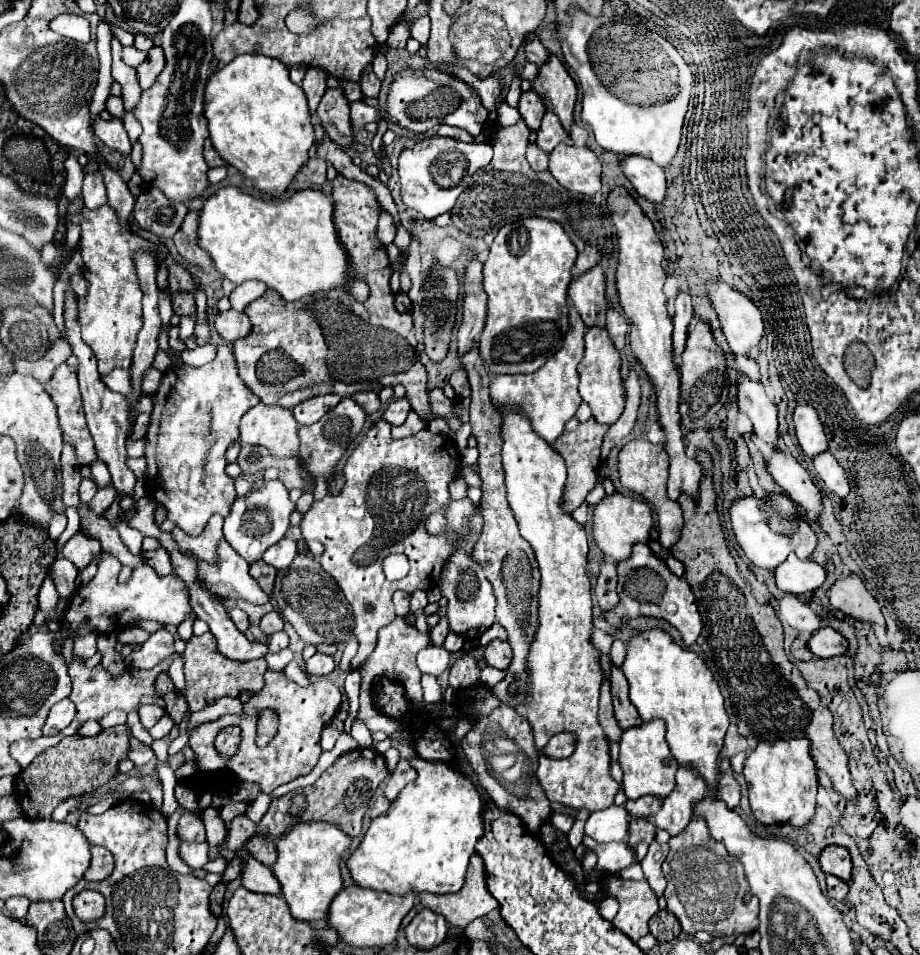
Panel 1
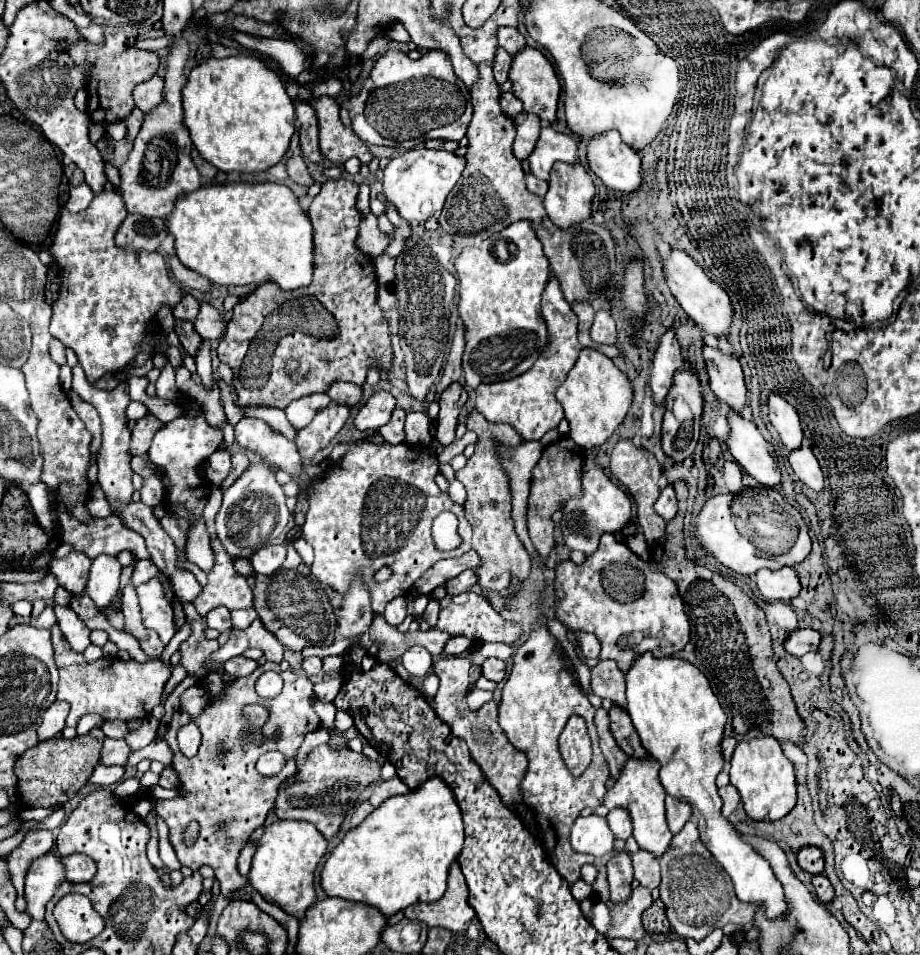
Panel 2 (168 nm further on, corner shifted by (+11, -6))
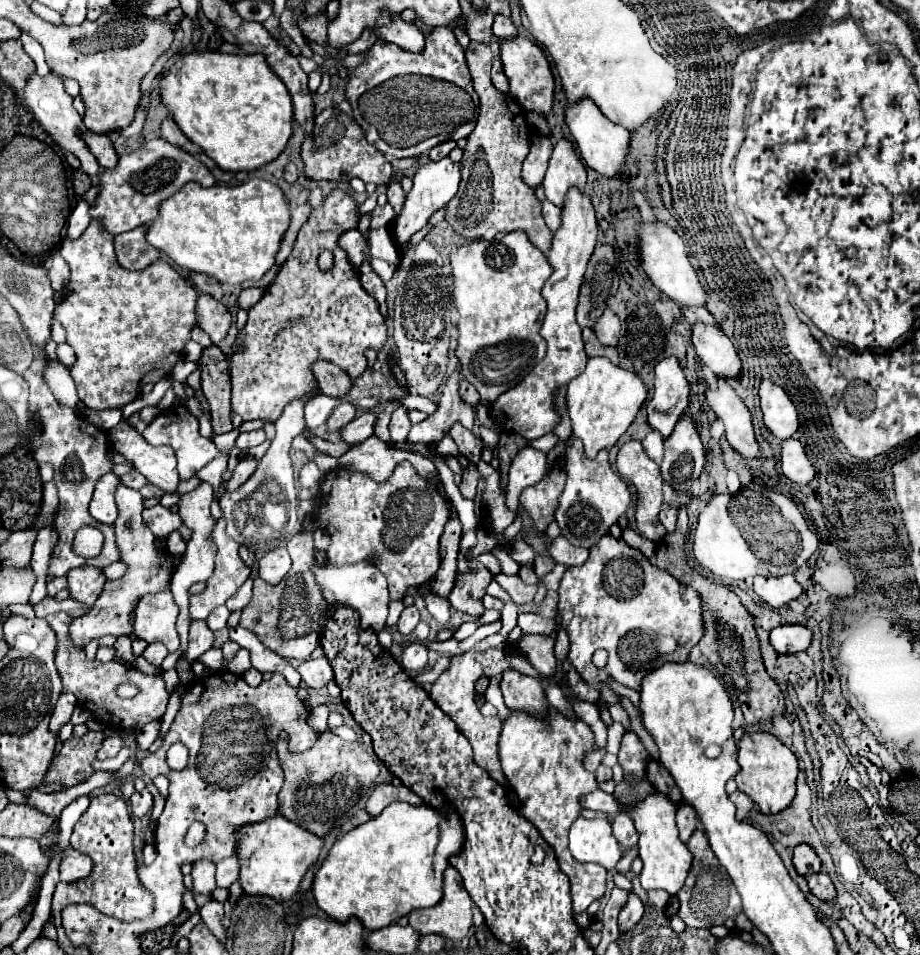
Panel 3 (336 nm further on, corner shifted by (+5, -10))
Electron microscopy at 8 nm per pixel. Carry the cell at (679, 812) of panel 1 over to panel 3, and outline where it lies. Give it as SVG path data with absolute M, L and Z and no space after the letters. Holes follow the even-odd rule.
M686 803L678 805L678 813L676 813L676 825L680 829L680 839L686 843L692 835L692 831L696 829L696 815L692 807L686 807Z

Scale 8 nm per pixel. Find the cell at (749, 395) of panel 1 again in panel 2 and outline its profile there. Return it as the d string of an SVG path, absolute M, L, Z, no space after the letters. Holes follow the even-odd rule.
M702 345L702 357L706 363L710 387L716 397L726 401L732 409L742 411L742 407L748 403L748 397L740 361L734 355L726 355L710 345Z

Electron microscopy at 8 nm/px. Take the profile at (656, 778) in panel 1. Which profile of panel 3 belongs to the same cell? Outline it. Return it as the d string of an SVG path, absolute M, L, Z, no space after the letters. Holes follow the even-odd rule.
M598 789L598 791L592 791L590 795L582 797L582 807L594 809L600 813L608 813L608 815L618 815L618 813L630 815L636 825L636 831L640 835L638 847L640 847L640 859L644 861L644 869L640 873L642 887L646 891L648 889L664 889L670 895L678 893L678 889L682 887L682 883L686 879L686 871L690 869L692 855L678 837L678 829L676 829L676 821L674 821L676 805L674 805L674 801L670 803L668 795L654 791L654 793L646 795L644 799L636 799L634 803L622 805L614 795L608 795L602 789Z

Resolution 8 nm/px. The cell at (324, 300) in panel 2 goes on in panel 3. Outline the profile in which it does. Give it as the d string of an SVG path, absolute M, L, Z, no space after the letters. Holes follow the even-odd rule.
M334 189L324 197L322 207L314 209L308 217L308 221L302 225L294 249L286 263L280 267L274 283L266 289L264 297L248 311L246 325L238 331L236 343L234 343L234 355L232 355L232 409L242 417L242 421L252 419L264 419L264 421L276 421L278 415L282 415L284 407L294 401L302 399L308 393L312 393L318 387L318 381L312 373L312 365L316 361L330 361L344 369L348 377L354 381L362 377L362 373L368 367L366 351L382 351L388 341L388 327L386 319L380 313L378 301L362 287L358 271L348 261L346 251L338 245L340 235L344 235L350 229L358 227L358 203L352 195L348 195L342 189ZM330 249L334 253L334 269L328 273L322 273L318 269L318 255Z

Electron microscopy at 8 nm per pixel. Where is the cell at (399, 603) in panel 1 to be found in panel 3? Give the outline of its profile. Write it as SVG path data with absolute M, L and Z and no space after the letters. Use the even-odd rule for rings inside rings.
M410 605L410 607L406 607L402 611L402 615L398 619L398 631L402 635L410 635L414 631L414 627L418 625L418 621L420 621L420 613L418 613L418 609L414 605Z

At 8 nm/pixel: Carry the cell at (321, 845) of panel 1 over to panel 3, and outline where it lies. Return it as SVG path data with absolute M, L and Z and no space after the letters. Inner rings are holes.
M270 817L262 823L252 823L240 831L240 881L246 895L266 895L276 901L290 901L298 895L300 881L312 865L318 863L322 839L314 833L290 823L288 819Z

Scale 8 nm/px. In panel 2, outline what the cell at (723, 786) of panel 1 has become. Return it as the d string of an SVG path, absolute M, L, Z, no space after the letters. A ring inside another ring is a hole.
M726 785L726 787L718 789L718 791L720 791L720 797L722 797L722 801L724 801L722 813L728 817L728 815L732 815L732 813L736 811L736 807L738 807L738 803L740 803L740 793L738 793L738 789L732 787L732 785Z

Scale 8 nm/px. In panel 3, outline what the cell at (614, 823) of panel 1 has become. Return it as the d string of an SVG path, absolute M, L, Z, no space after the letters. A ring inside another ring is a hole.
M584 817L576 819L570 827L570 853L576 861L600 863L608 871L612 871L622 857L610 821Z

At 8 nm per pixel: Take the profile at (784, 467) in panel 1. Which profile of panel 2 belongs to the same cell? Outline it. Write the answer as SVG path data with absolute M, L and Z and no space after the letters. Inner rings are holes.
M728 411L730 435L726 439L730 455L750 473L758 483L766 487L780 487L780 471L772 445L760 435L756 425L744 419L738 411Z

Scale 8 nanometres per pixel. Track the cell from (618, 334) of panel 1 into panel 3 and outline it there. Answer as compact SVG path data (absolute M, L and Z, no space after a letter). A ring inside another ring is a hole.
M604 309L602 317L594 325L594 331L596 331L598 341L602 345L610 345L610 347L616 347L618 345L620 329L622 329L620 327L620 319L618 319L618 315L612 309Z

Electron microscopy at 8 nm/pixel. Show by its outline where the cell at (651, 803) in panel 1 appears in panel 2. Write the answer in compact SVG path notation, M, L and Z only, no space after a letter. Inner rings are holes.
M612 809L612 811L606 815L606 821L608 821L608 827L612 829L612 833L614 833L616 839L626 841L626 839L632 835L632 823L630 823L628 811Z

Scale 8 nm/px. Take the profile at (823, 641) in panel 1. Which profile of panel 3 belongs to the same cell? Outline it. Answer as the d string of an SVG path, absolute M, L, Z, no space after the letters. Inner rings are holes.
M780 625L770 633L772 647L784 655L806 651L810 647L810 641L812 641L812 631L802 625Z

